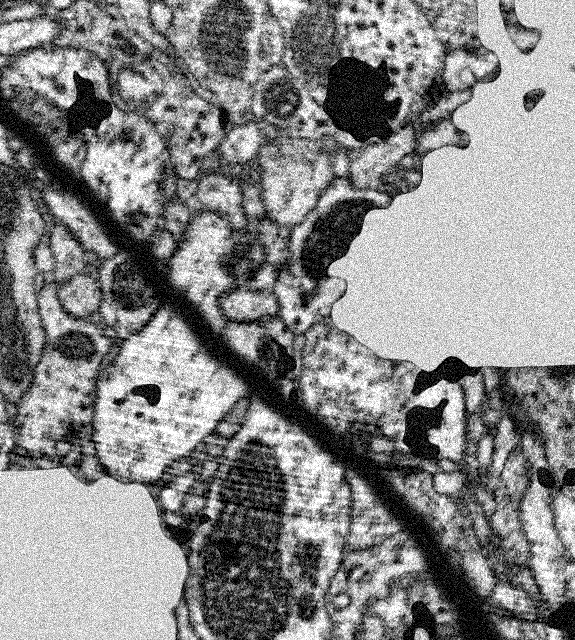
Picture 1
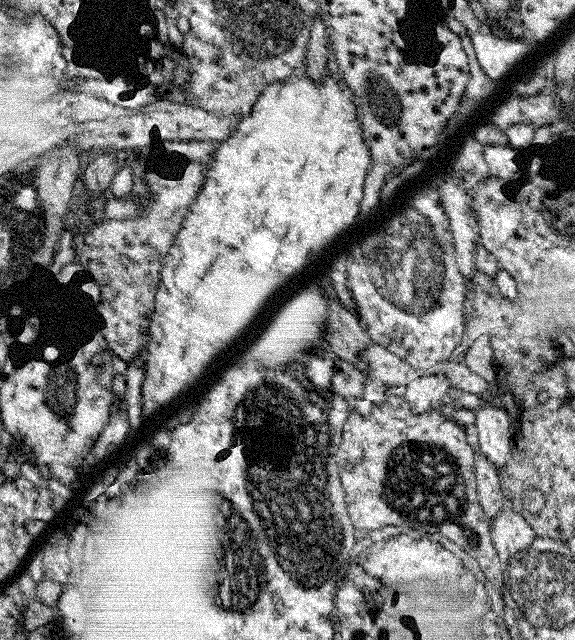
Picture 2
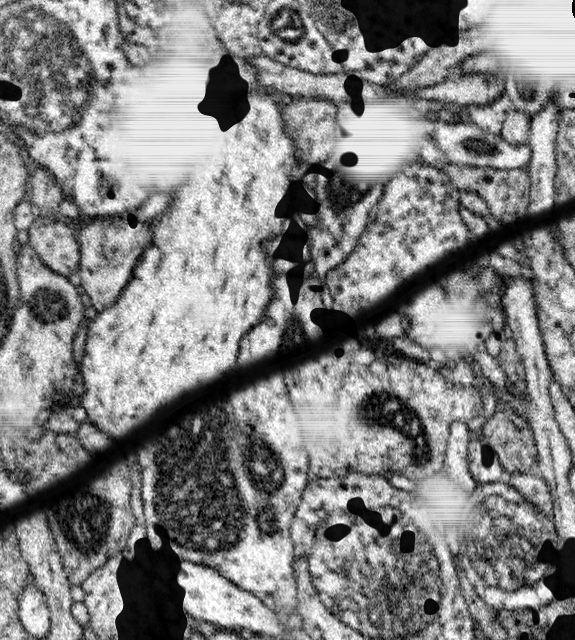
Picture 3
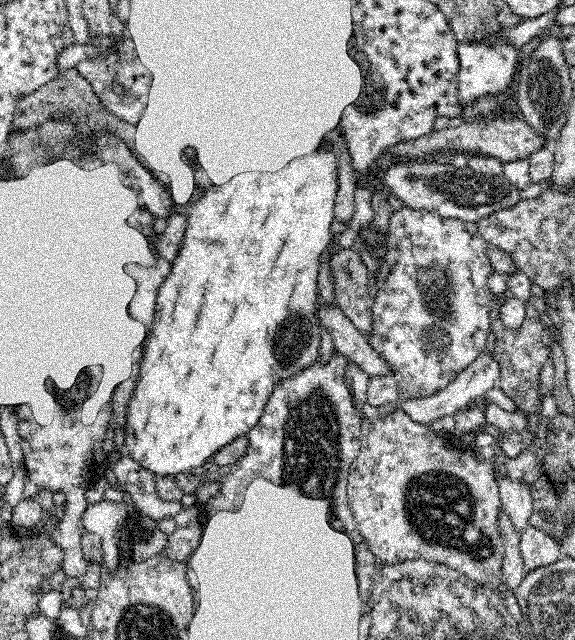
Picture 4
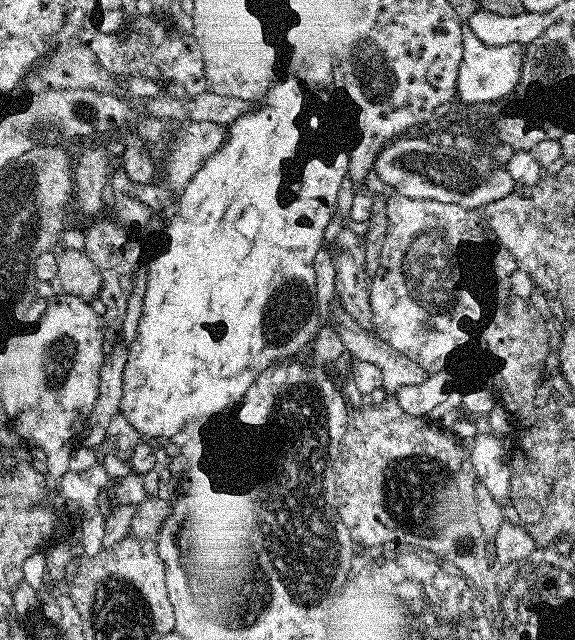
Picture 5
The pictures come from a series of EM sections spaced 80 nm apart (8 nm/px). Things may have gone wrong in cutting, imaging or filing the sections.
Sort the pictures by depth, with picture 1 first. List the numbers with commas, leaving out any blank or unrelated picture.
1, 3, 4, 5, 2

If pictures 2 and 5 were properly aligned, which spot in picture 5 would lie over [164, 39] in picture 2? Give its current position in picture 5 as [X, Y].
[168, 26]

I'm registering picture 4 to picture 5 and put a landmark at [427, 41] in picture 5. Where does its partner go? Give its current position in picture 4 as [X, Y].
[419, 57]

